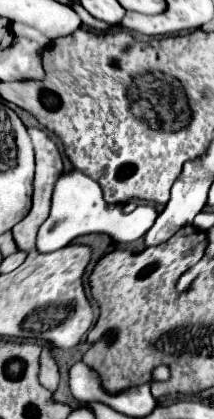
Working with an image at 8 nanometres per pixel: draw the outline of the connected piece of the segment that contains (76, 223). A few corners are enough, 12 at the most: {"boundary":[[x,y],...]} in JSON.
{"boundary":[[74,169],[55,184],[37,249],[63,249],[79,235],[139,241],[157,211],[123,213]]}

